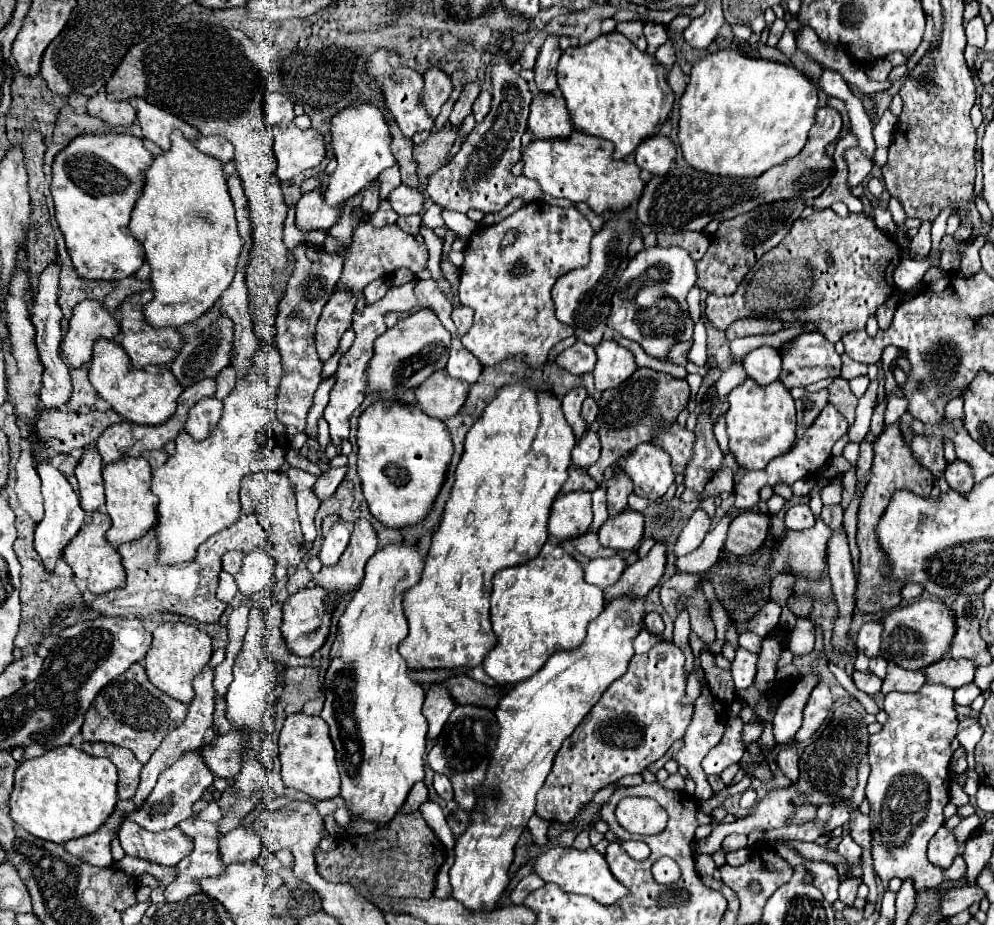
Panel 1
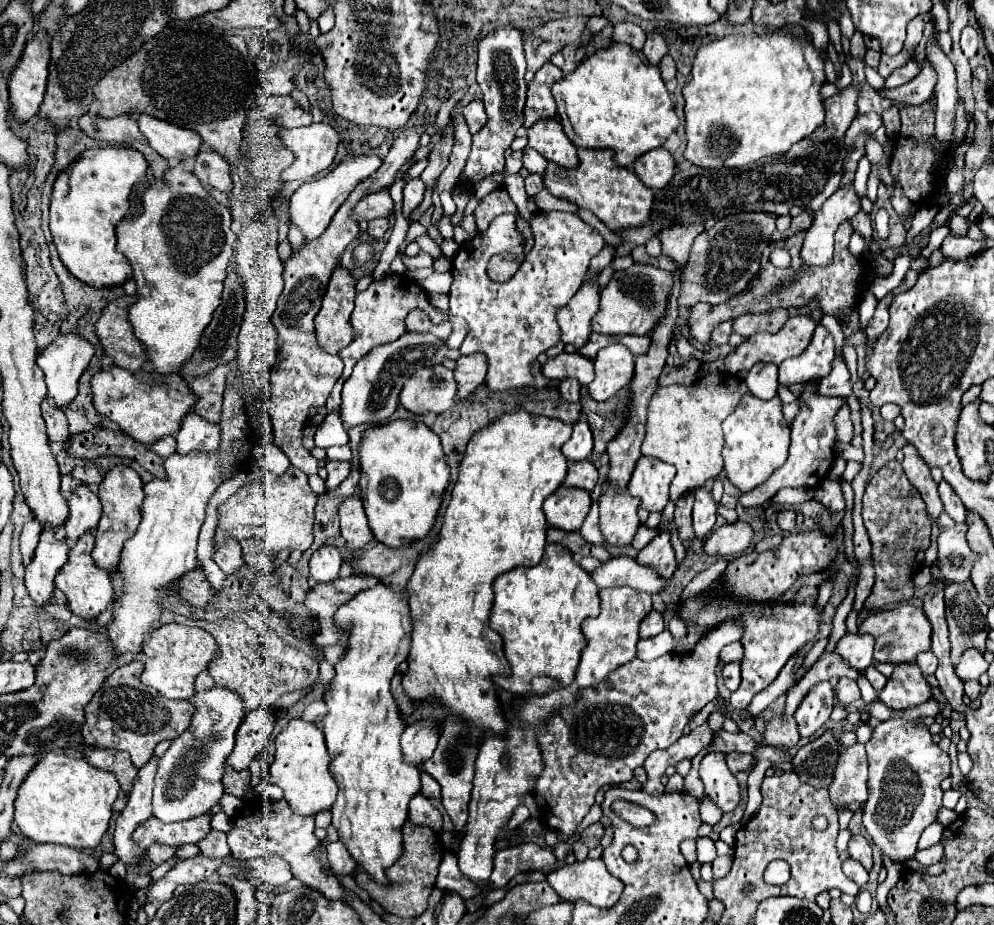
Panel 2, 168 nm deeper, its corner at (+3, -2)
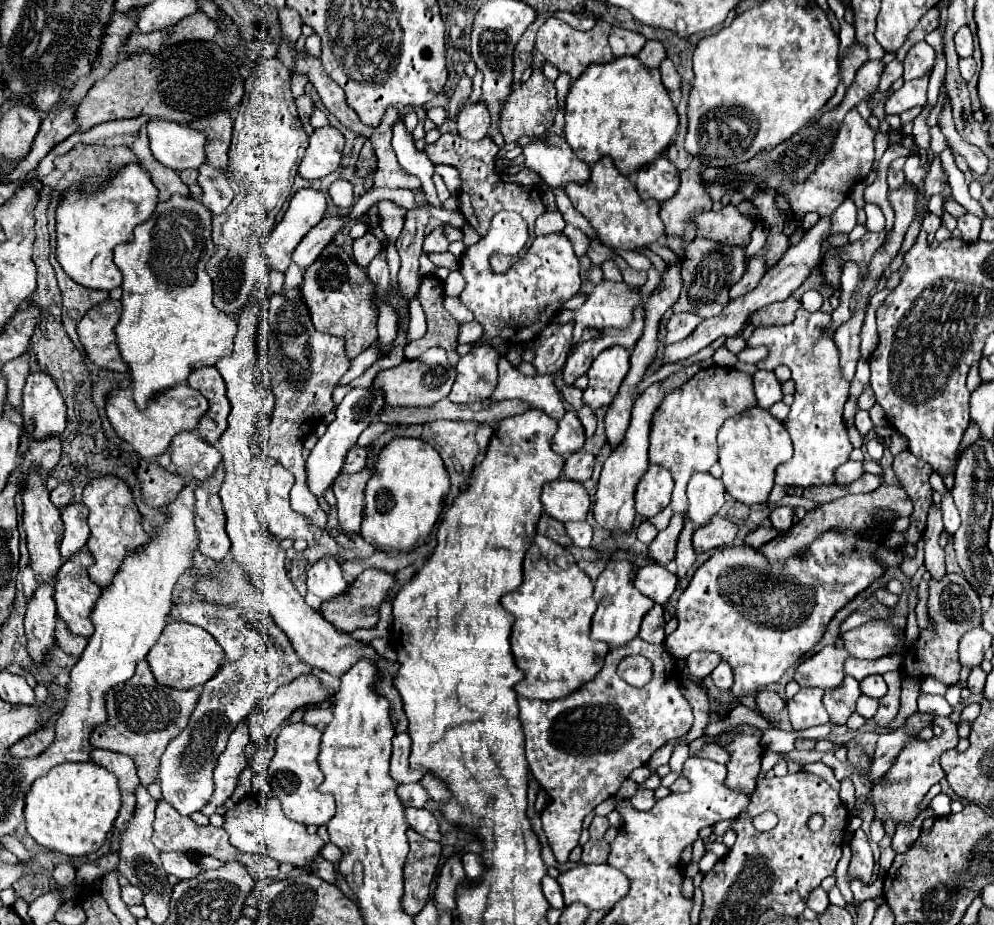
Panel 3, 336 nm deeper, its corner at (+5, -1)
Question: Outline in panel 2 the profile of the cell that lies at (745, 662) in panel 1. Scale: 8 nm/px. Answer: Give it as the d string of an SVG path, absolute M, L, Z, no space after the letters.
M733 661L733 663L727 663L723 667L723 677L725 677L725 685L729 691L735 691L741 683L741 663L739 661Z

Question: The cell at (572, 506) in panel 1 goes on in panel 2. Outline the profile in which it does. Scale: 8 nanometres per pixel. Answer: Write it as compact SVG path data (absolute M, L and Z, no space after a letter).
M559 487L543 503L547 523L561 531L579 531L585 515L589 513L589 507L589 493L577 487Z

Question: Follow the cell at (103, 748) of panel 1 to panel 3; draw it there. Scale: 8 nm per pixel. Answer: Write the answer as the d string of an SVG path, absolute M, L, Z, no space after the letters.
M95 748L91 752L91 760L97 762L99 766L111 770L119 780L123 804L121 804L119 816L115 820L115 830L113 830L113 838L111 838L111 846L109 846L109 852L115 852L115 850L119 850L119 834L123 834L127 822L131 820L131 814L135 812L135 786L139 786L139 776L137 776L135 764L129 756Z

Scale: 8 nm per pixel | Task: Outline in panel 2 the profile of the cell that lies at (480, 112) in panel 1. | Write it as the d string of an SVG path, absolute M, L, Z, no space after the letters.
M475 99L469 105L465 105L463 107L463 117L465 117L467 125L469 125L469 131L475 135L487 123L487 115L485 115L485 109L483 109L483 101L481 99Z

